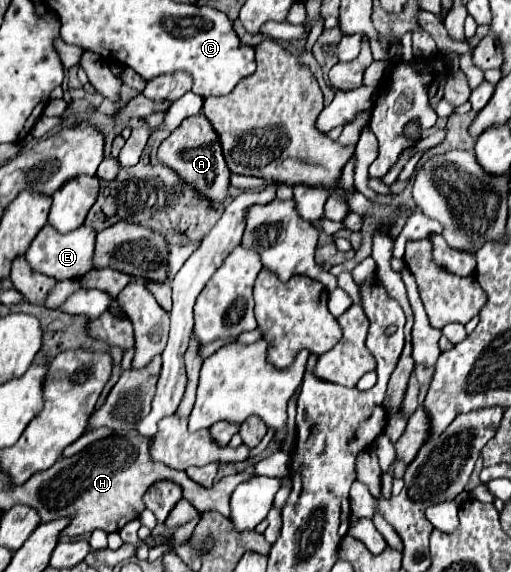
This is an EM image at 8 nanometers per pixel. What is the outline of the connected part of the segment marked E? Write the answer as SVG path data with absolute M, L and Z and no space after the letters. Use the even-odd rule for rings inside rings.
M46 224L40 234L34 238L34 242L30 244L28 252L26 252L26 260L32 266L34 272L46 274L46 276L54 276L58 280L66 280L66 278L82 278L88 270L92 270L92 252L94 252L94 236L96 232L80 226L74 232L68 234L60 234L58 230L54 230L50 224Z

